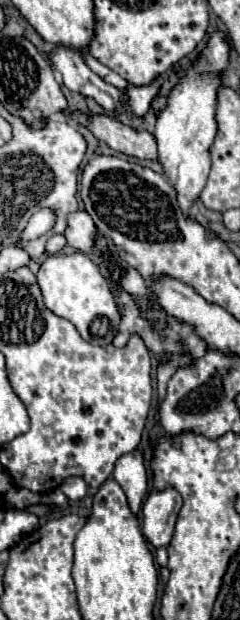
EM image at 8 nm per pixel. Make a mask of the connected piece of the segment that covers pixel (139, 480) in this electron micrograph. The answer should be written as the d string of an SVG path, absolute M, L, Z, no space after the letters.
M135 450L131 454L121 456L117 460L117 464L115 464L113 478L123 488L125 496L129 500L131 512L133 514L139 514L141 502L143 502L143 498L147 494L147 478L145 478L145 466L143 466L141 452Z

